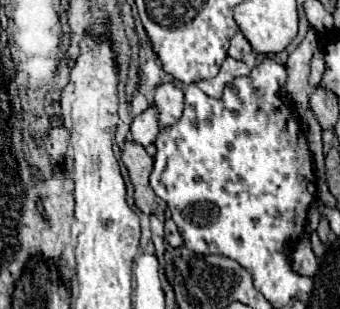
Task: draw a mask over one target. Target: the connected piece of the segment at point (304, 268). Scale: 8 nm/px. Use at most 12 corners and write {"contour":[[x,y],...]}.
{"contour":[[307,236],[293,250],[291,260],[297,274],[311,278],[317,258]]}

